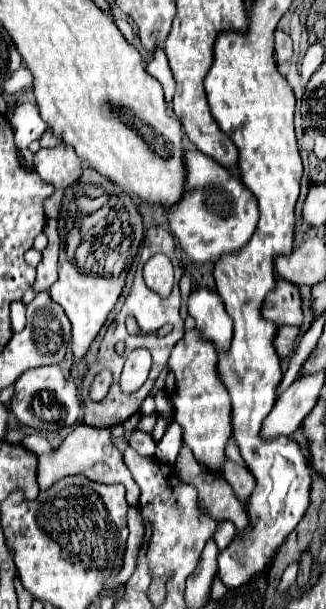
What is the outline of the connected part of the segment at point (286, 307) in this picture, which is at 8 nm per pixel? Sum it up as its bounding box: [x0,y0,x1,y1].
[262,275,302,325]

